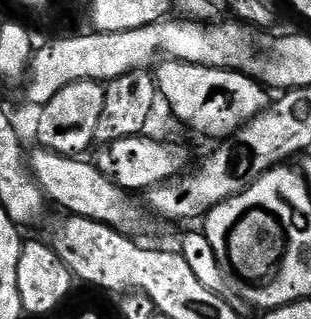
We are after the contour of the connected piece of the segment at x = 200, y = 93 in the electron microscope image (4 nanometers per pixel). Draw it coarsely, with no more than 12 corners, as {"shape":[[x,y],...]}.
{"shape":[[164,58],[158,95],[180,125],[231,137],[269,103],[244,72]]}

